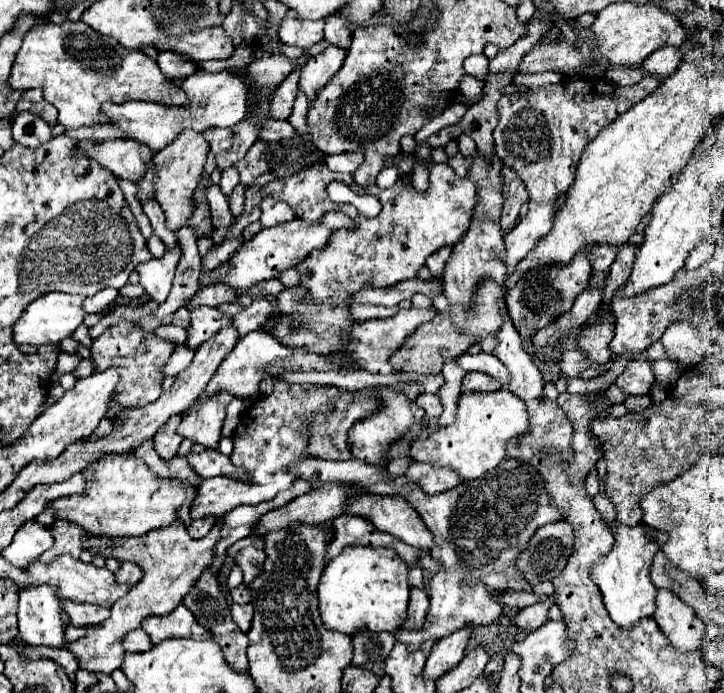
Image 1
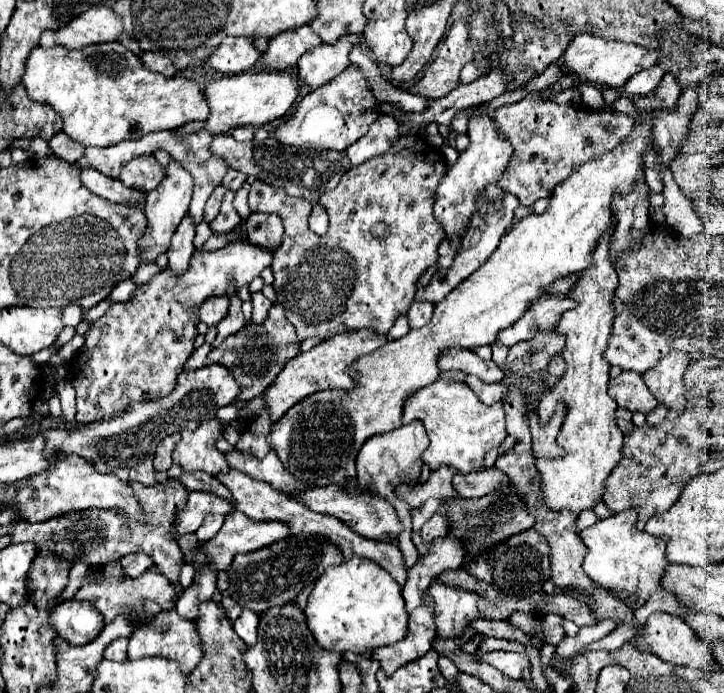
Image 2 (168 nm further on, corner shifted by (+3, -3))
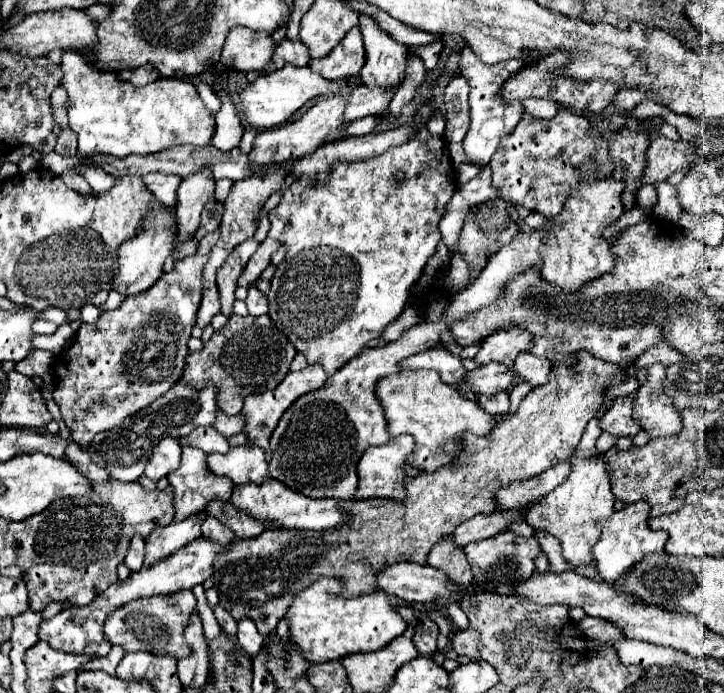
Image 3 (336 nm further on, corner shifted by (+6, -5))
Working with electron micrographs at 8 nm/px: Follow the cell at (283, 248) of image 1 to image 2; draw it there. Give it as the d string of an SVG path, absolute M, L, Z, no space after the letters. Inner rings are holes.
M237 239L227 243L223 249L211 253L193 255L187 273L171 275L169 271L161 271L149 283L141 285L131 299L125 303L115 303L109 311L97 319L89 331L85 333L85 345L79 353L73 355L69 371L73 377L73 385L77 391L77 415L79 423L93 421L109 421L115 415L127 411L131 403L143 401L159 401L159 397L167 397L175 389L177 375L183 371L185 361L193 353L193 339L197 335L197 311L207 297L227 295L229 285L235 289L249 285L255 277L261 275L265 267L273 261L273 249L261 249L261 245L251 245L247 239Z

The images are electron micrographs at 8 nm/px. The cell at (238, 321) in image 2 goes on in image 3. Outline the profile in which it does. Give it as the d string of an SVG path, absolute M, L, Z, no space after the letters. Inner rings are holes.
M248 239L232 249L224 265L218 269L218 291L220 291L220 305L224 315L232 315L232 303L234 303L234 291L236 291L236 279L246 267L248 259L256 253L256 247L260 247L258 241Z

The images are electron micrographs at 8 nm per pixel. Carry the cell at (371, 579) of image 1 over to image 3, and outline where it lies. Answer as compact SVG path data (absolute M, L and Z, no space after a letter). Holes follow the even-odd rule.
M318 579L308 589L296 593L296 599L286 613L292 643L298 645L302 657L312 663L342 659L350 653L378 651L406 631L404 619L392 609L390 597L384 591L360 595L354 599L344 599L338 595L340 591L340 581Z

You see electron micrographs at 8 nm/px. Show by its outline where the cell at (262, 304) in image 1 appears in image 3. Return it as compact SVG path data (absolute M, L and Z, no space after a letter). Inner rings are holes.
M254 285L248 289L246 305L248 305L250 315L254 315L254 317L260 317L260 315L268 313L268 301L266 301L266 295L264 295L262 291L258 291Z

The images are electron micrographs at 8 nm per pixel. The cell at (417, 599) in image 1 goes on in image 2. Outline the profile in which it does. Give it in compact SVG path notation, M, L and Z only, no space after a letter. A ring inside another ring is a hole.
M453 537L435 539L431 553L423 555L421 561L417 561L409 569L407 583L403 585L403 599L407 613L411 613L415 607L423 603L423 595L437 573L441 573L443 569L459 567L461 561L463 561L463 549L459 547L459 541L455 541Z

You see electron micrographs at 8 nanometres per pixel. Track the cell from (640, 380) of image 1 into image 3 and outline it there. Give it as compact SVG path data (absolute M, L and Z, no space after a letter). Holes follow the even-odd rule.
M632 397L614 399L614 405L600 419L602 431L614 437L634 437L640 431L640 425L632 419L632 407L634 407Z

